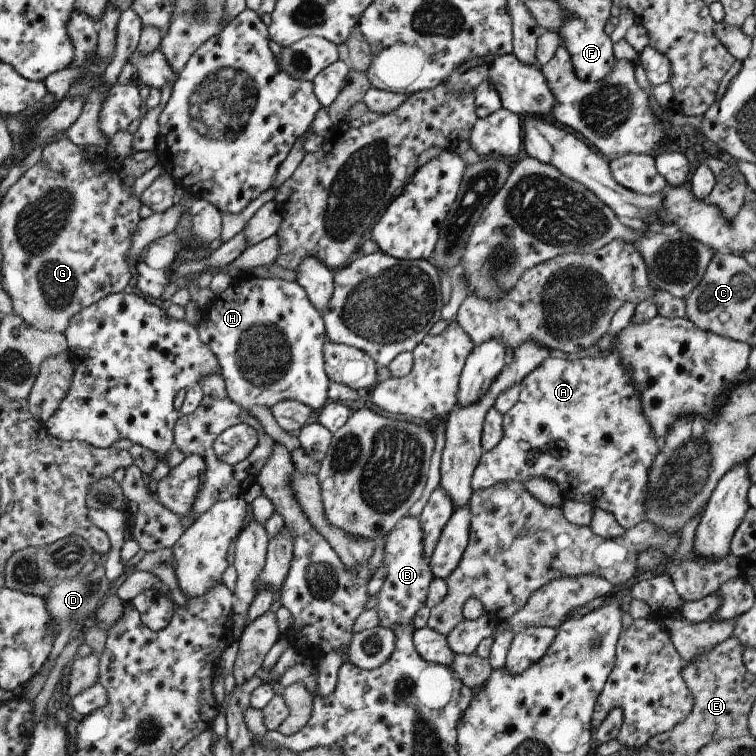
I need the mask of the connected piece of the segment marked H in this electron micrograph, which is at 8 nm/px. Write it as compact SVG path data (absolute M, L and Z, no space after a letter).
M248 272L229 281L227 288L200 312L200 320L195 324L199 340L209 348L219 364L229 400L242 409L256 406L271 408L280 400L295 400L310 409L319 410L328 401L326 392L330 383L323 360L326 334L323 319L307 300L305 291L296 280L259 278Z

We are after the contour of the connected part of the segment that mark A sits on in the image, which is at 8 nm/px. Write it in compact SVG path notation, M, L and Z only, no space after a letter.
M612 351L607 352L604 357L597 356L597 358L583 357L569 360L569 358L547 356L545 360L541 360L541 364L537 364L537 366L520 381L517 402L515 402L507 412L502 414L503 434L499 442L497 442L490 451L482 453L479 457L479 462L471 475L471 488L473 488L473 491L481 490L492 484L508 480L517 480L517 482L524 484L527 478L539 476L539 478L553 480L557 484L559 492L563 496L563 500L579 500L579 502L590 504L594 509L599 508L610 512L621 525L621 528L625 530L635 524L639 524L639 522L643 521L643 516L645 516L645 488L647 488L649 466L651 462L653 462L658 449L657 438L653 436L653 432L651 432L651 428L649 428L649 424L647 424L647 420L645 416L643 416L637 388L633 386L633 380L631 380L629 376L631 376L631 372L621 366L619 356Z

